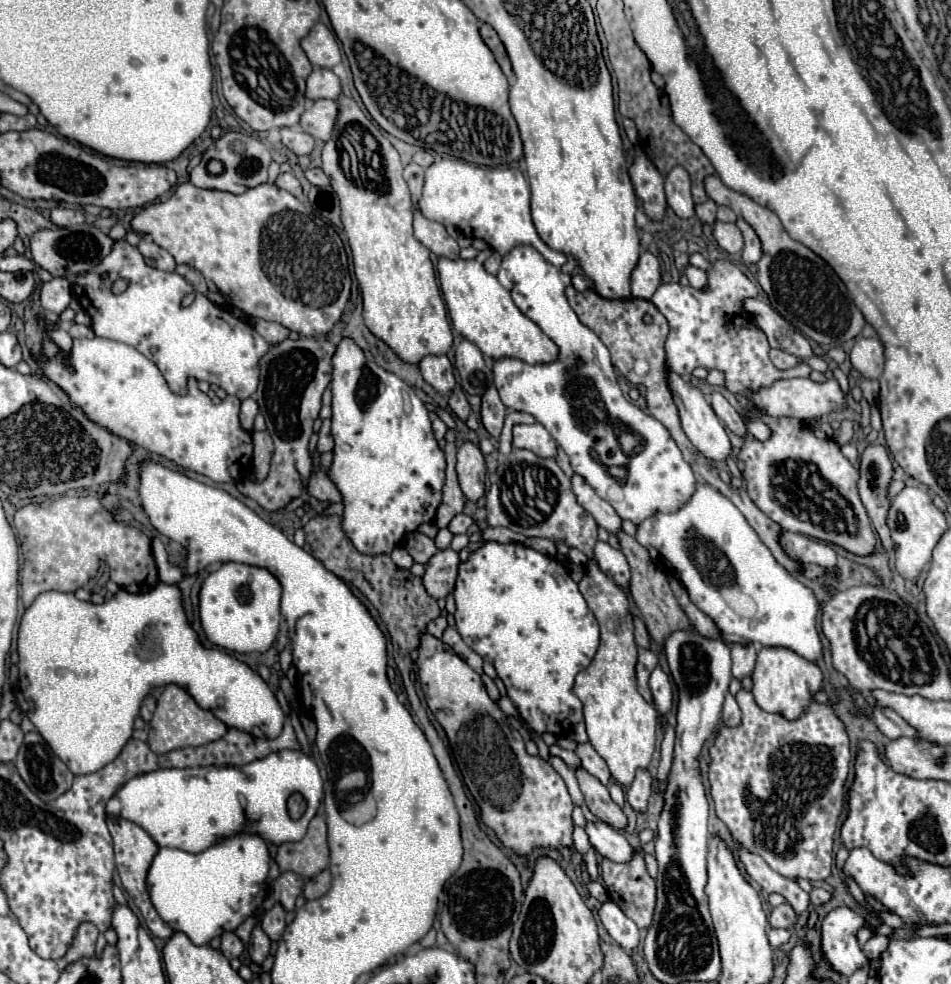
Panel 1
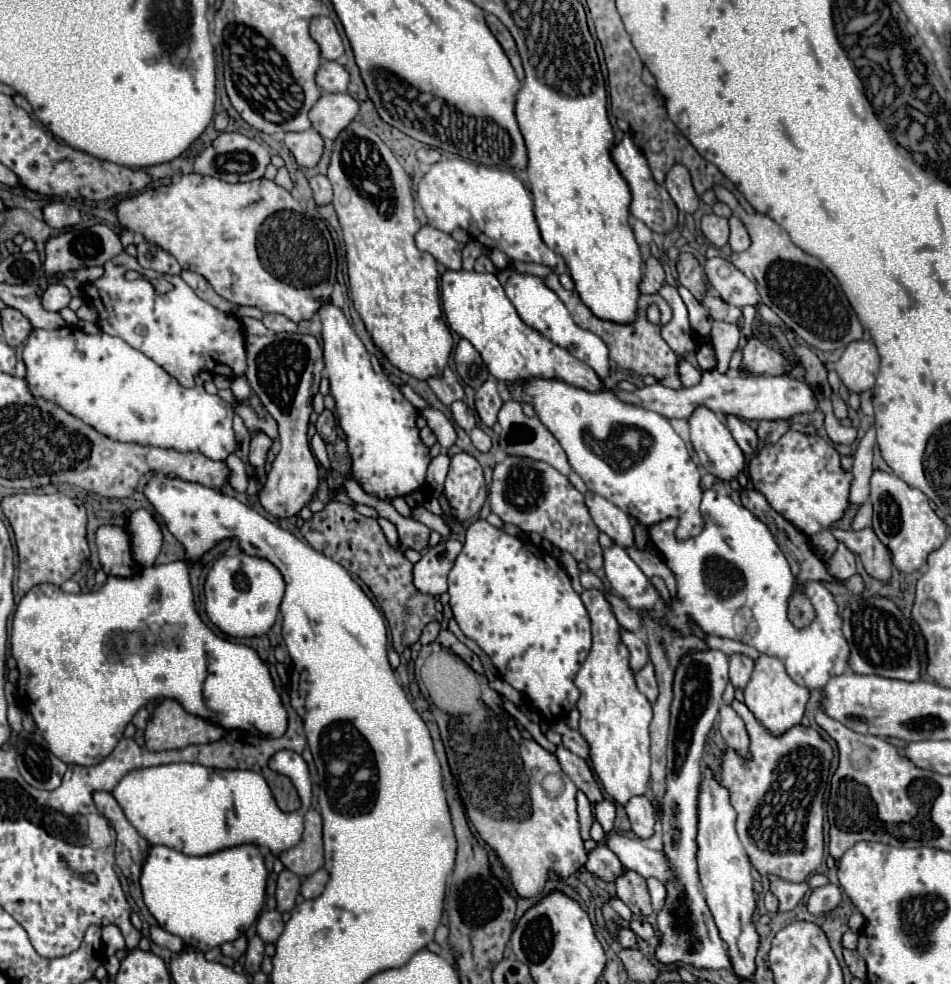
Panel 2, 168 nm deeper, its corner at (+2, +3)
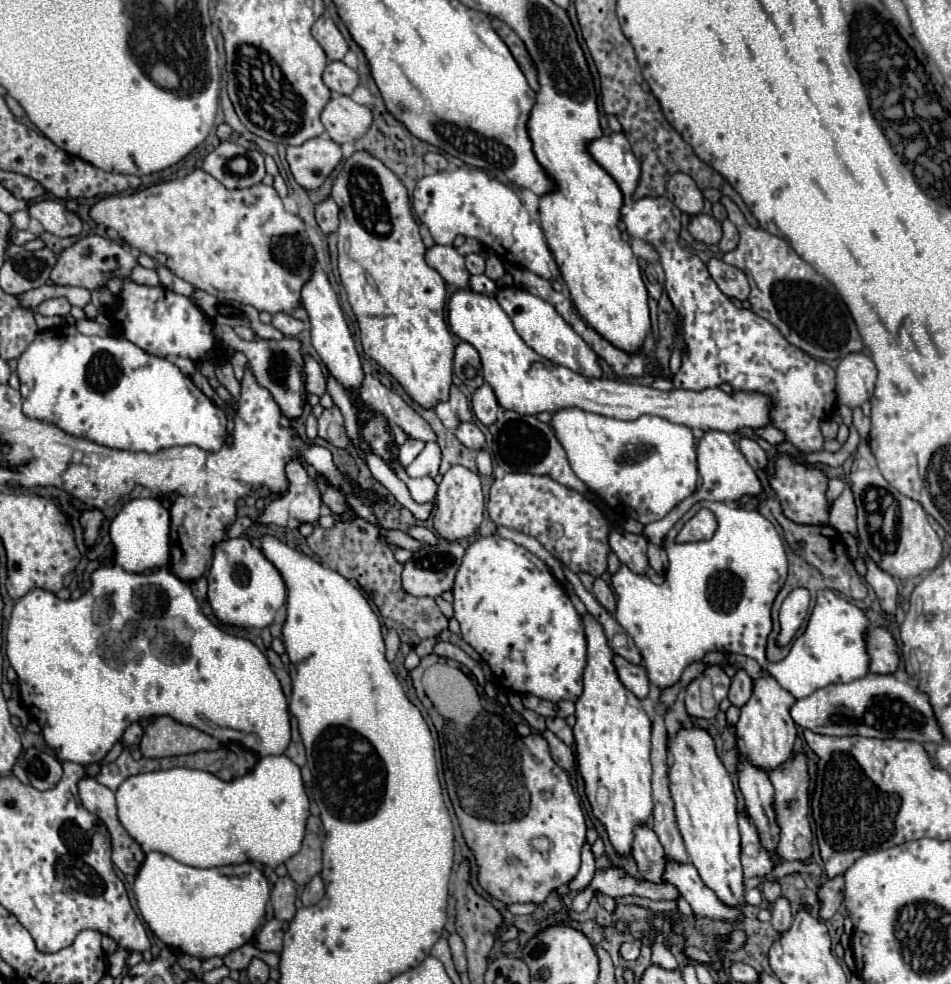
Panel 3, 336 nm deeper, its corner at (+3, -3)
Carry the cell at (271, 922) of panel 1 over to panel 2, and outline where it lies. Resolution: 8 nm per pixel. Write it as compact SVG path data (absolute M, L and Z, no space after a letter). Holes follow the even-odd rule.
M265 910L257 920L257 934L263 942L273 944L277 942L279 934L283 932L283 918L279 910Z

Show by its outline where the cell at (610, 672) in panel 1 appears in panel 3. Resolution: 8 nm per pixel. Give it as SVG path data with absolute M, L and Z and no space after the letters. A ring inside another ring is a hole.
M590 614L584 616L584 626L586 626L586 640L588 640L588 664L584 670L584 692L576 700L576 724L574 724L576 762L584 778L584 788L586 788L586 796L590 800L592 812L604 824L610 844L620 856L630 856L632 842L634 842L634 828L640 824L646 824L652 814L650 718L642 710L640 700L618 680L612 664L614 652L608 646L602 626Z

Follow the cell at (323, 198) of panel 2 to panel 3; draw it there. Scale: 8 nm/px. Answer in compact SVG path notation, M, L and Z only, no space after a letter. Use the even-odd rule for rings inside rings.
M326 198L322 204L316 206L316 222L326 236L338 230L338 216L340 216L338 204L332 198Z

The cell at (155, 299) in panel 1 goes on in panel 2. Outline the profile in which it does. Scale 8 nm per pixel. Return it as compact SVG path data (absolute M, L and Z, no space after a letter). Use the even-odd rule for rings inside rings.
M125 250L111 258L105 266L105 272L99 280L95 282L87 282L85 284L85 302L93 304L99 312L99 328L111 336L119 336L123 338L129 346L141 350L145 356L149 356L153 362L157 362L165 372L169 372L175 380L179 380L181 386L191 388L195 386L195 378L203 372L209 370L211 374L217 376L225 376L229 380L233 378L241 378L247 372L247 354L245 354L245 334L243 334L243 326L239 322L237 316L225 314L217 308L213 308L211 304L207 304L205 300L201 300L183 280L181 276L169 276L169 282L175 286L171 292L167 294L157 294L155 288L151 286L151 278L161 278L159 272L155 270L143 270L135 256L127 254ZM129 270L139 272L143 278L137 280L127 280L125 274Z

